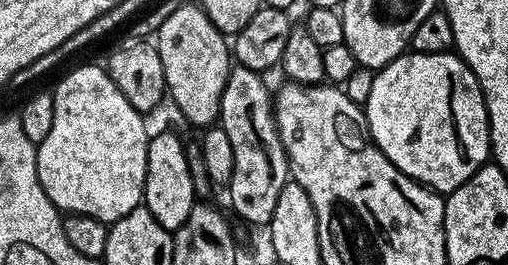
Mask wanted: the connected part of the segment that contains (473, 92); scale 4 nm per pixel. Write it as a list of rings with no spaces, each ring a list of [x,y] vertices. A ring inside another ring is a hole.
[[[408,51],[378,69],[373,78],[373,90],[365,105],[371,139],[386,154],[389,162],[424,188],[449,194],[469,179],[482,164],[488,163],[491,151],[491,126],[487,122],[487,107],[483,91],[473,70],[454,51],[441,54],[421,54]]]

